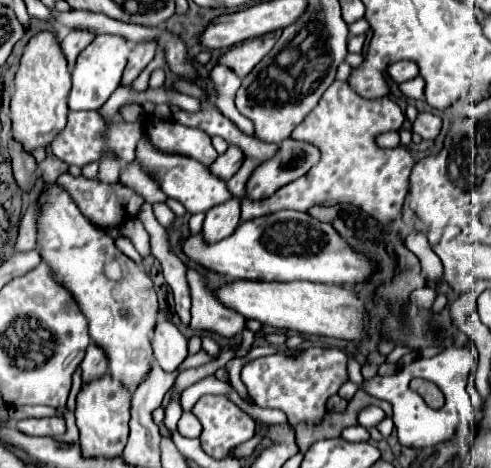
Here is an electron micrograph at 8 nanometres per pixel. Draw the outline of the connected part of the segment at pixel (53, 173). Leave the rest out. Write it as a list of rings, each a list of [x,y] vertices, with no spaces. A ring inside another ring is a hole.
[[[46,146],[46,150],[48,150],[48,156],[46,156],[46,160],[42,160],[42,162],[38,164],[38,168],[40,168],[44,180],[54,182],[58,176],[62,176],[62,174],[68,172],[68,164],[62,162],[60,158],[56,158],[56,156],[50,152],[50,146]]]

